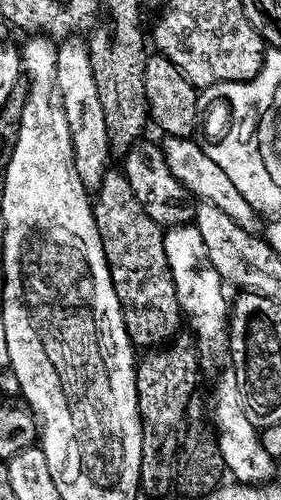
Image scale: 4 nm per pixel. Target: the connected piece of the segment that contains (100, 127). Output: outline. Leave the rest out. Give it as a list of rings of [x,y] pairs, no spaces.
[[[67,37],[58,44],[57,53],[57,89],[61,89],[61,97],[65,105],[65,118],[69,121],[69,137],[73,141],[73,161],[77,169],[77,177],[89,189],[98,188],[103,175],[109,169],[107,158],[112,158],[111,143],[107,140],[105,125],[105,109],[101,109],[101,97],[97,97],[97,81],[93,81],[93,65],[91,64],[91,48],[88,40]]]

